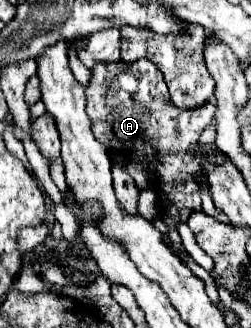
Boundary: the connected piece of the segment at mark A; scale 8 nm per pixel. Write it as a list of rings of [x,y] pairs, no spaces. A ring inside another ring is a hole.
[[[111,62],[91,68],[87,114],[93,122],[95,138],[109,150],[111,156],[137,156],[149,164],[153,190],[161,200],[159,218],[167,224],[167,228],[177,228],[177,224],[187,222],[191,212],[203,212],[199,196],[199,180],[207,182],[207,176],[201,170],[203,162],[205,158],[223,158],[215,144],[195,150],[203,130],[215,116],[213,102],[205,102],[193,110],[181,110],[171,102],[165,78],[153,62]]]

